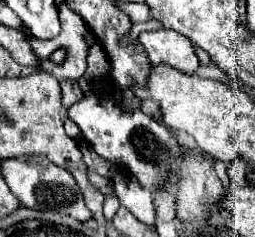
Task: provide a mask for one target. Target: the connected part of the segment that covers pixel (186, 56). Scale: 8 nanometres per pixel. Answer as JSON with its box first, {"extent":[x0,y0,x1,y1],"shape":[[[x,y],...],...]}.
{"extent":[139,30,199,74],"shape":[[[157,30],[157,32],[141,32],[139,44],[143,46],[151,64],[165,62],[185,74],[195,72],[199,68],[199,60],[193,52],[191,42],[173,30]]]}

